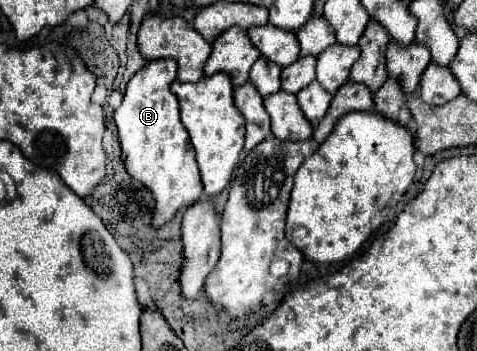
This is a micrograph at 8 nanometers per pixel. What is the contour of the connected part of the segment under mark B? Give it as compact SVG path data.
M173 58L149 60L127 84L123 104L115 110L123 160L131 176L143 182L155 202L155 228L167 224L175 212L185 210L189 204L203 196L203 184L195 162L195 150L189 134L179 118L179 102L171 92L171 82L177 78L177 62Z

